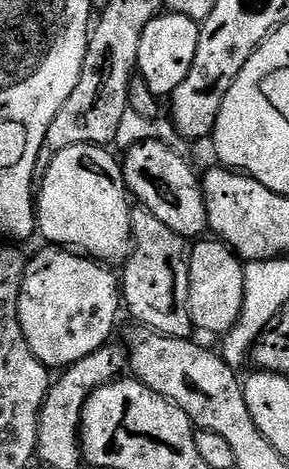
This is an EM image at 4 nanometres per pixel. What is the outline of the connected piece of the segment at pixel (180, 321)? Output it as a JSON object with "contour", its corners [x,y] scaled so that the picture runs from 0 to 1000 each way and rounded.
{"contour":[[[491,443],[453,450],[453,548],[419,576],[419,635],[453,659],[464,684],[547,712],[661,721],[668,689],[654,657],[661,563],[651,518],[599,486],[557,478],[529,452]]]}

